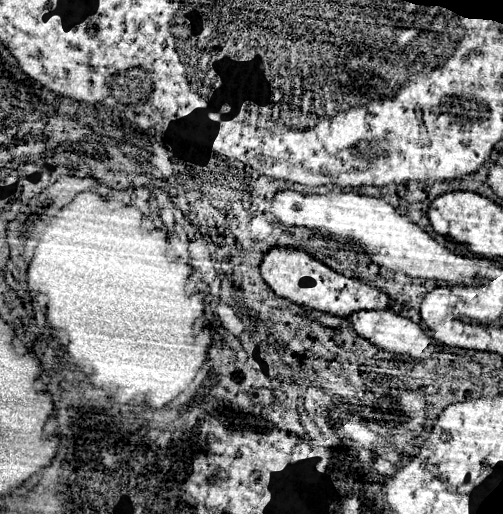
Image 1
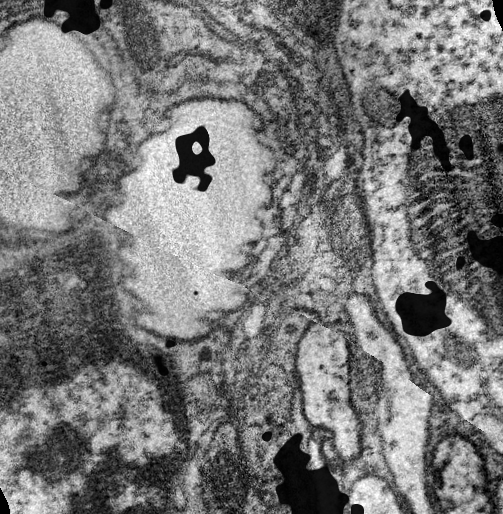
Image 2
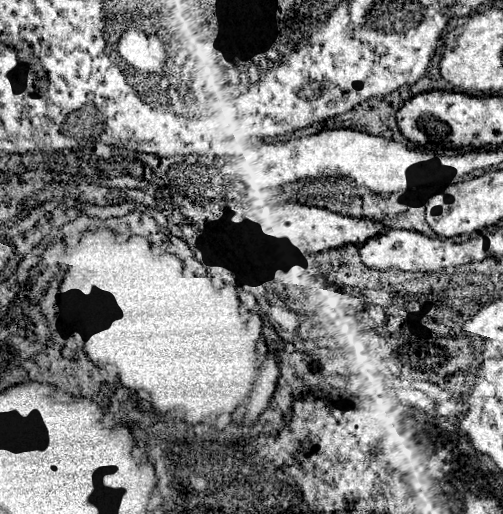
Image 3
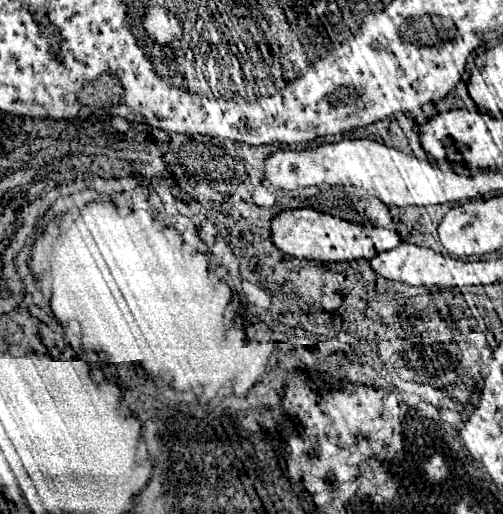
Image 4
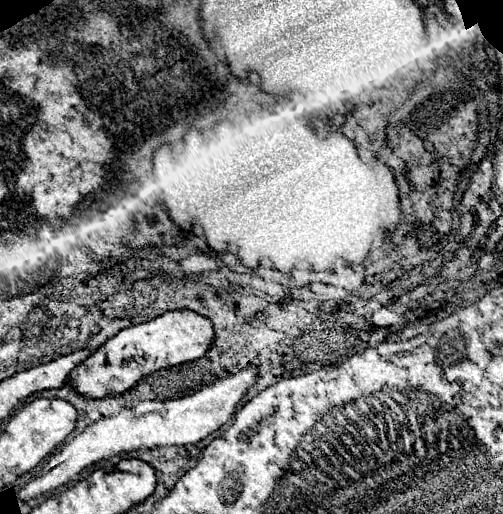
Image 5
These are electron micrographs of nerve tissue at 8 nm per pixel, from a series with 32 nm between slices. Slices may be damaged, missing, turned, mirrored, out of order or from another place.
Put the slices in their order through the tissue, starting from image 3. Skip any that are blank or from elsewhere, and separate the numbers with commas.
3, 4, 1, 2, 5

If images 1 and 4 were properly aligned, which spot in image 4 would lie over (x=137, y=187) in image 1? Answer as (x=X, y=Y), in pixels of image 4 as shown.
(x=134, y=189)

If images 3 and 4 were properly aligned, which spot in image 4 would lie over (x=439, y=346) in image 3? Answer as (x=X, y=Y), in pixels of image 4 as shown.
(x=442, y=352)

